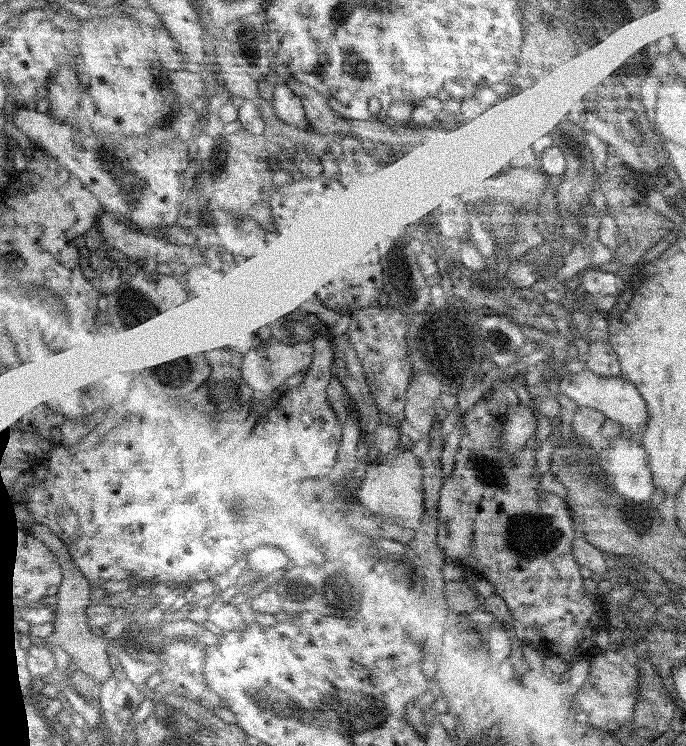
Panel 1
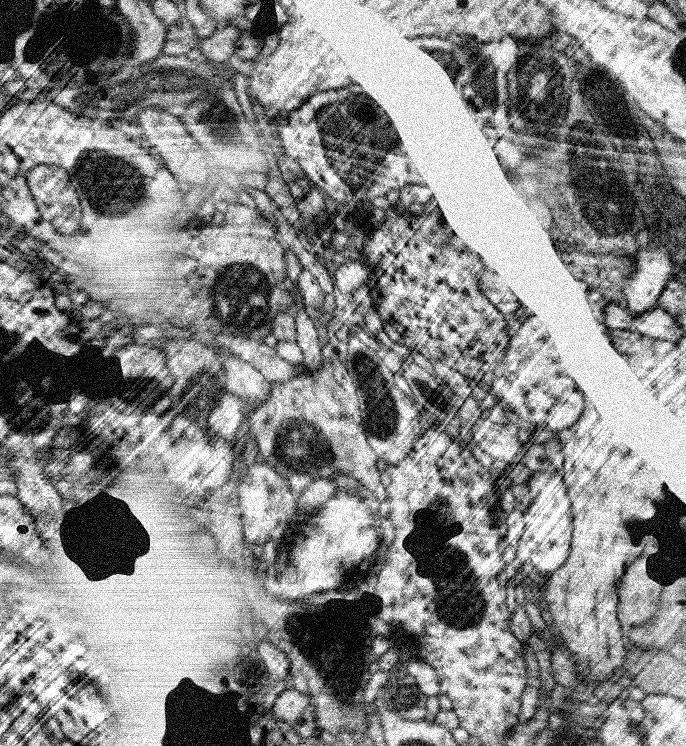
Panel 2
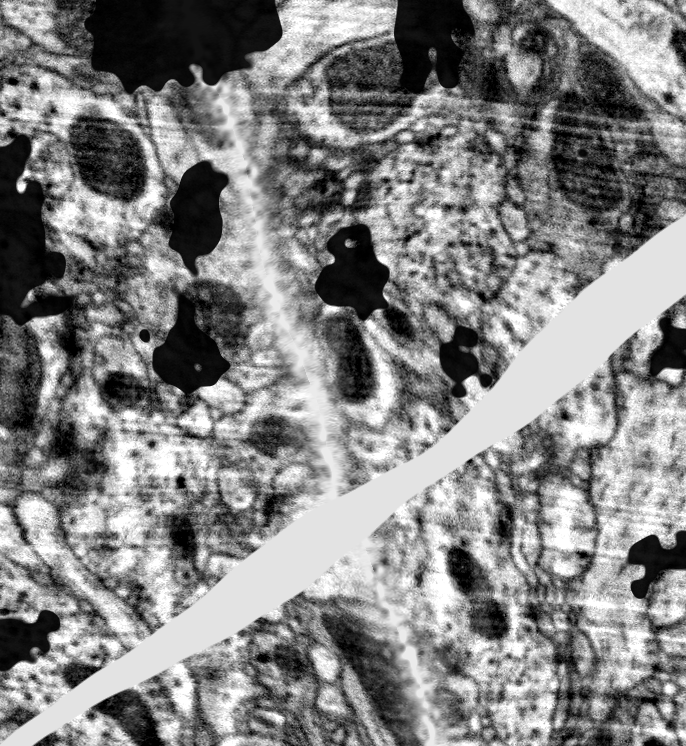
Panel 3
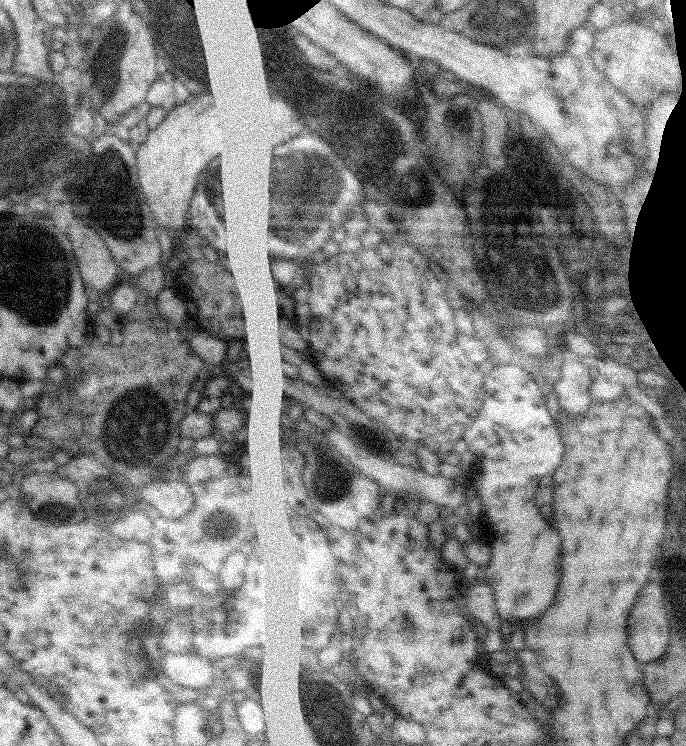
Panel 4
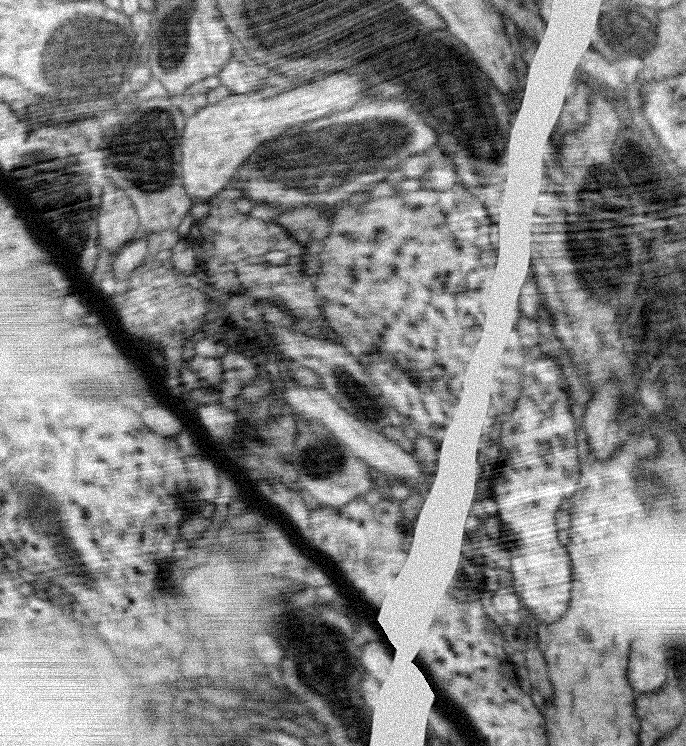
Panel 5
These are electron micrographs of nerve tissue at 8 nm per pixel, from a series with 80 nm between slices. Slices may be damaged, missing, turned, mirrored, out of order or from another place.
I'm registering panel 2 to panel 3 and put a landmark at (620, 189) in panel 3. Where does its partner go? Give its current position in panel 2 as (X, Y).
(632, 213)

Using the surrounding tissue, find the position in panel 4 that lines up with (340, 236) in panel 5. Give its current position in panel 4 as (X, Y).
(314, 289)

